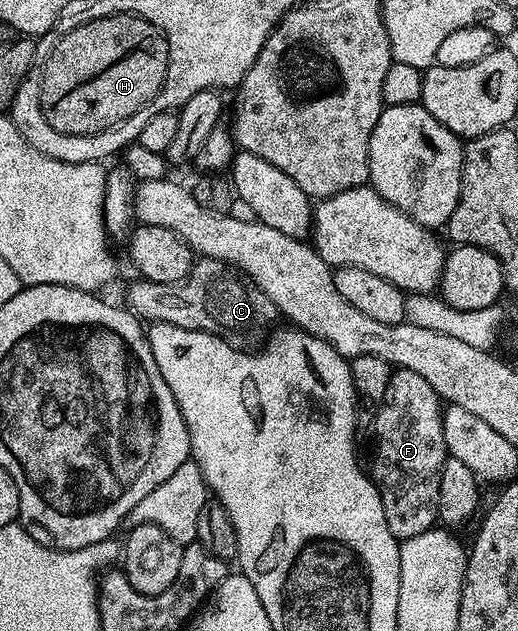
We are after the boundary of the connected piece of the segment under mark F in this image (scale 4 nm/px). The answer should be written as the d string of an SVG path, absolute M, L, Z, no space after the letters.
M402 368L393 372L390 387L386 387L386 395L377 409L380 410L376 413L376 458L372 461L372 469L370 465L370 476L382 499L382 507L386 511L386 527L390 527L390 535L394 535L399 542L414 539L414 535L422 535L422 531L433 528L440 516L440 472L445 459L449 457L446 441L443 439L444 409L434 387L430 387L430 383L422 379L422 375Z

